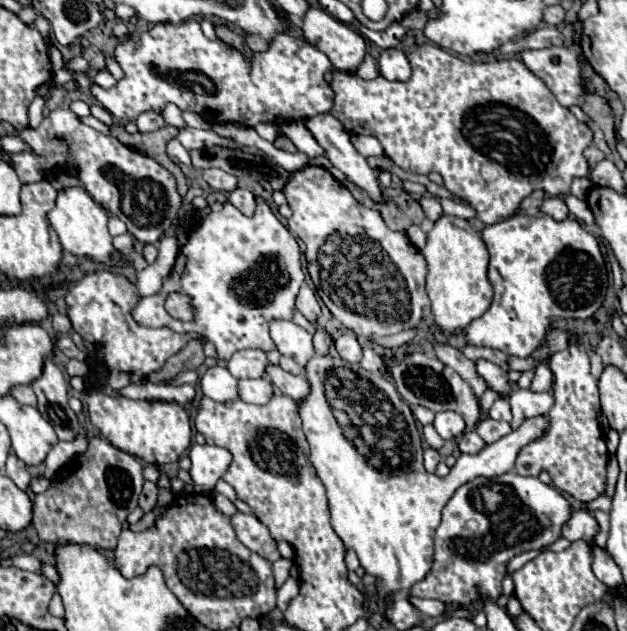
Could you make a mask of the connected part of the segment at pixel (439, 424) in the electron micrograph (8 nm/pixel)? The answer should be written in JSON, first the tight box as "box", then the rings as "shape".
{"box":[434,412,464,440],"shape":[[[438,412],[434,418],[434,428],[444,440],[458,438],[464,432],[464,420],[456,412]]]}

